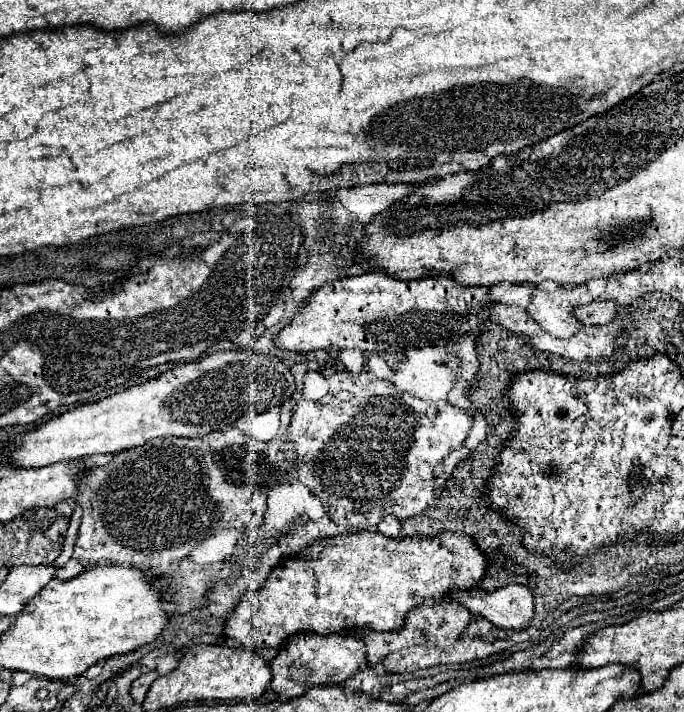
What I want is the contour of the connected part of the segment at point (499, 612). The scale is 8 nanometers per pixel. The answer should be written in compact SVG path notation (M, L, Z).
M508 584L494 592L480 588L450 590L448 596L464 604L474 616L482 616L500 628L524 630L534 616L532 592L520 584Z

